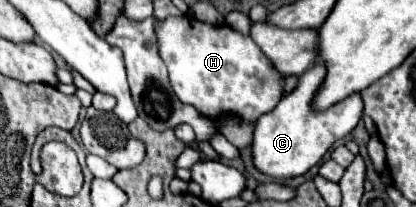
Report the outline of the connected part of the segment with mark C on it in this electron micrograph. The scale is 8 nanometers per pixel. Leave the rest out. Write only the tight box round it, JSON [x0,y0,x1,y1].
[252,66,362,180]

